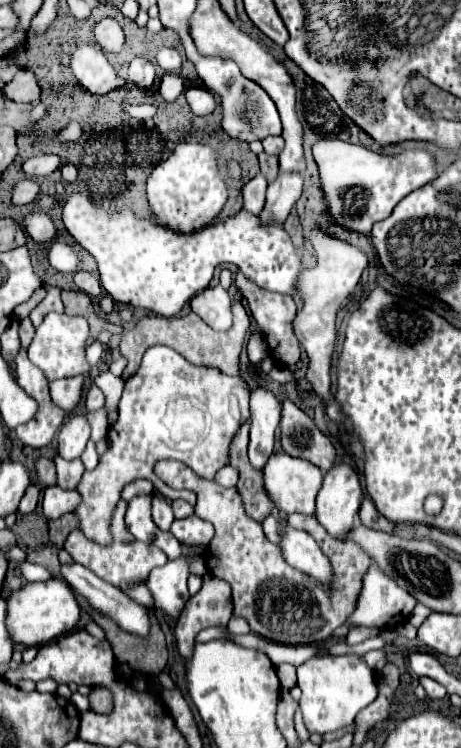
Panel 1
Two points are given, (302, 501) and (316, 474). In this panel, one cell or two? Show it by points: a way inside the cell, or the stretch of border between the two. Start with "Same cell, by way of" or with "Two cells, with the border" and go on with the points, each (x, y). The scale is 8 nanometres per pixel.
Same cell, by way of (303, 488)

